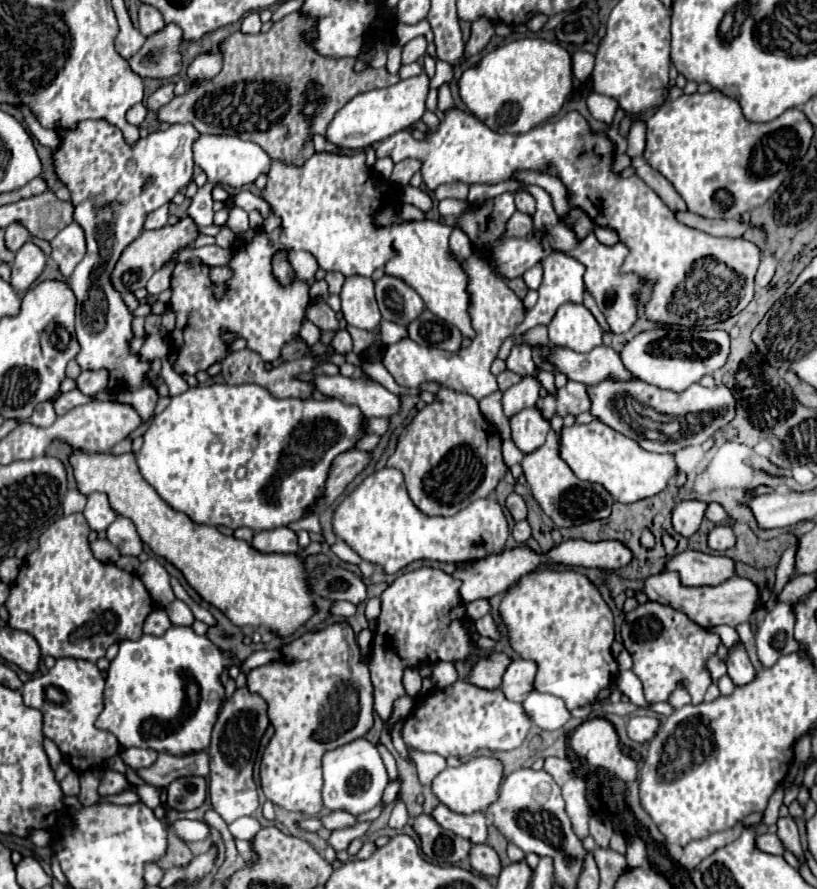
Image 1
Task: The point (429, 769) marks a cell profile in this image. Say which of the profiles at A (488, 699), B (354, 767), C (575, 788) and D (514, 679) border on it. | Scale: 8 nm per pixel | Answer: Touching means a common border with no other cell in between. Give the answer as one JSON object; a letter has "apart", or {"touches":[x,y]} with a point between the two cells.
{"A":{"touches":[426,751]},"B":"apart","C":"apart","D":"apart"}

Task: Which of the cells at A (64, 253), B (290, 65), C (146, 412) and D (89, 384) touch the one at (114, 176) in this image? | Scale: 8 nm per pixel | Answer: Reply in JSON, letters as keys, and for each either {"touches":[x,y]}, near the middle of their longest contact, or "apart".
{"A":{"touches":[85,246]},"B":{"touches":[188,123]},"C":{"touches":[125,391]},"D":{"touches":[100,370]}}

